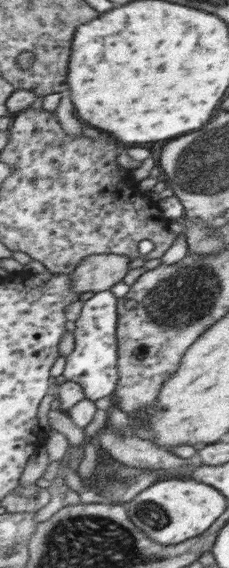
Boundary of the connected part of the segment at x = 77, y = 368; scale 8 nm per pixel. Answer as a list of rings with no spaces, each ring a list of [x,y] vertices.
[[[111,291],[95,292],[83,302],[79,316],[74,321],[75,350],[67,357],[62,377],[66,382],[81,384],[89,400],[101,400],[116,393],[122,378],[119,373],[119,299]]]

